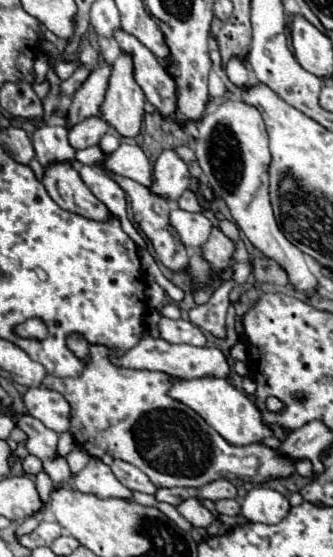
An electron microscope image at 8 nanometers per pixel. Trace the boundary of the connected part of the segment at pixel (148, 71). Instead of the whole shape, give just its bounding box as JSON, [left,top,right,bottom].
[114,28,176,116]

